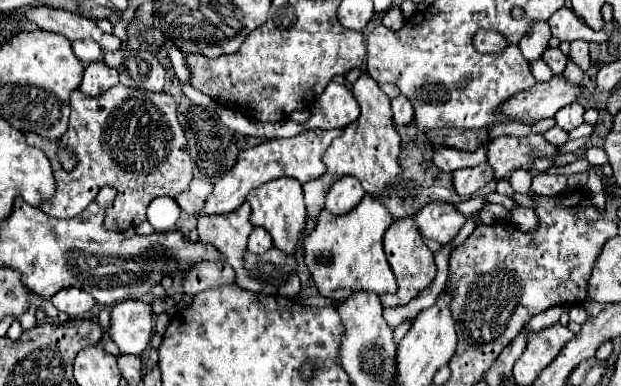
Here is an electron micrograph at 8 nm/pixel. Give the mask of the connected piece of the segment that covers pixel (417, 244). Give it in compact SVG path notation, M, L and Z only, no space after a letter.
M402 218L402 220L394 220L390 224L390 228L384 234L384 252L388 256L388 262L392 266L392 272L396 276L398 282L398 292L396 294L384 294L380 296L382 306L402 306L408 304L420 290L424 290L426 286L432 284L434 274L436 274L436 264L434 264L434 254L432 250L424 244L416 224L412 218Z

